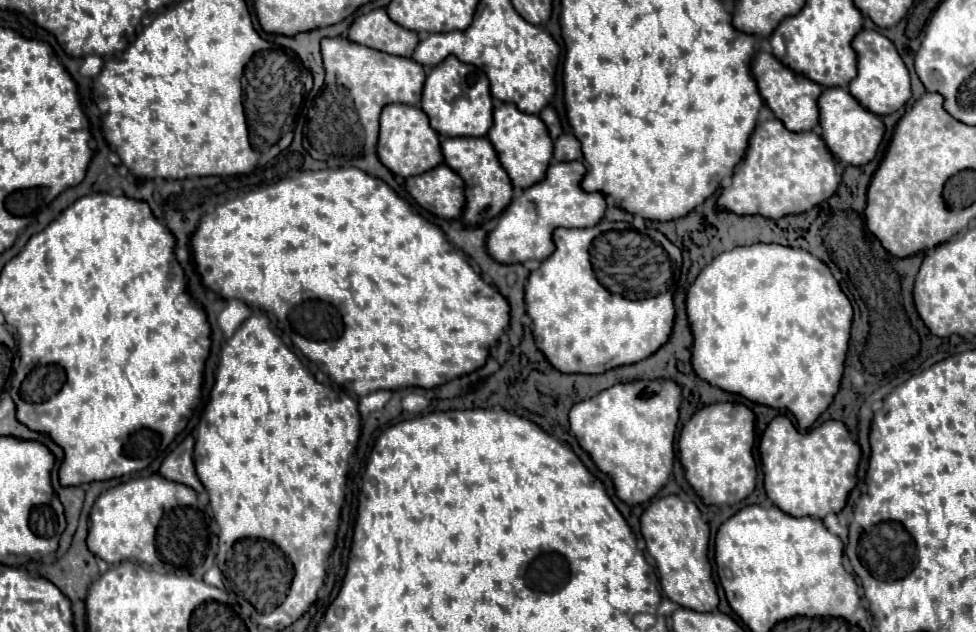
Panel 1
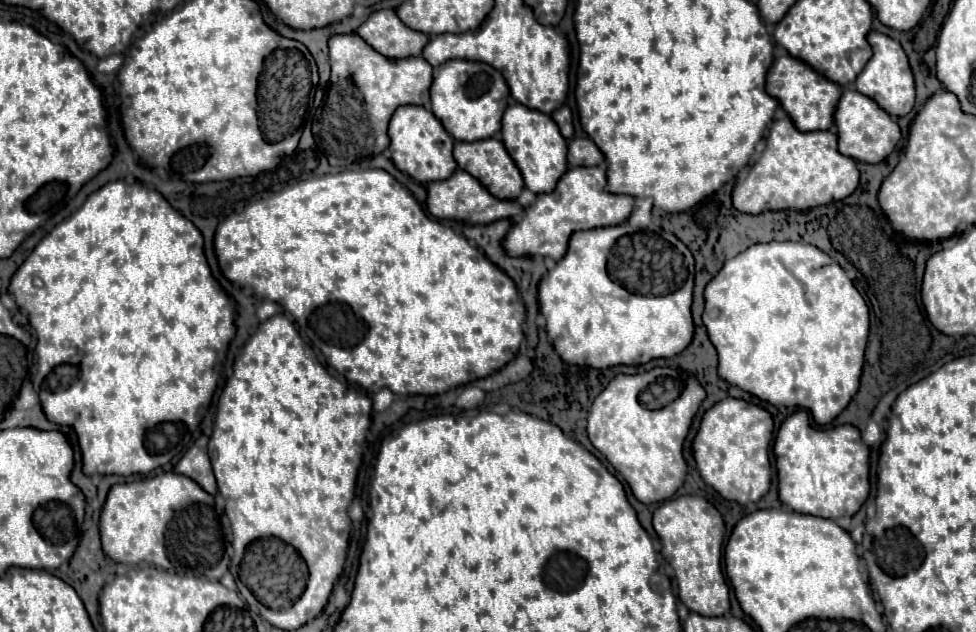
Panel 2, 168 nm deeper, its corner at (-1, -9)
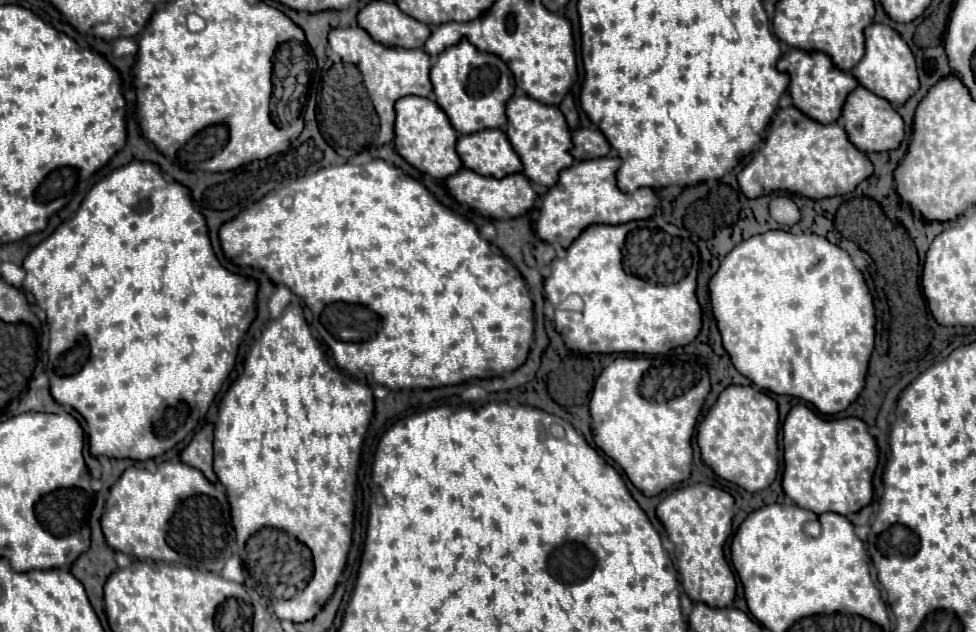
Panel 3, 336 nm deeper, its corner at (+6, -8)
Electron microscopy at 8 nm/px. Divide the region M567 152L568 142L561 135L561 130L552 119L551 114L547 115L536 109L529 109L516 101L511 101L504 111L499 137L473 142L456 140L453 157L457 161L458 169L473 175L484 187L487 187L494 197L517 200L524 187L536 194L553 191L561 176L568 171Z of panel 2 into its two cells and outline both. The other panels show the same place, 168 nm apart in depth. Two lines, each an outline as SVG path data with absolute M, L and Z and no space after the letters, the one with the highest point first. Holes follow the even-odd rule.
M511 101L502 117L499 138L511 155L525 182L525 188L536 194L550 193L561 176L568 171L568 142L561 135L561 130L551 114L529 109L516 101Z
M499 137L480 139L480 141L473 142L456 140L453 148L453 157L457 161L458 169L473 175L498 199L517 200L520 196L520 191L525 187L521 170L515 164Z

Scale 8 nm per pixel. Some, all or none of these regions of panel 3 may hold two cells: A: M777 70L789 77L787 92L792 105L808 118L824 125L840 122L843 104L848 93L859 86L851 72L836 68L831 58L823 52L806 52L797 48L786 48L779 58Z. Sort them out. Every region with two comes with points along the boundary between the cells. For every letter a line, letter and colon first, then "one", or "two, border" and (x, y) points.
A: one

